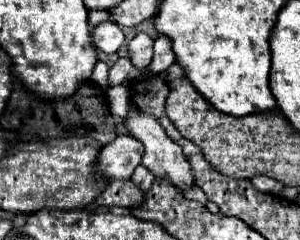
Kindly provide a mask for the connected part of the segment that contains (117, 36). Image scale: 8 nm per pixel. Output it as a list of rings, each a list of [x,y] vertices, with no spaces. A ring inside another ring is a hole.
[[[105,21],[105,23],[99,23],[97,27],[93,27],[93,33],[91,33],[91,39],[95,43],[95,47],[103,53],[117,53],[121,43],[123,43],[123,31],[117,23],[111,23],[111,21]]]

